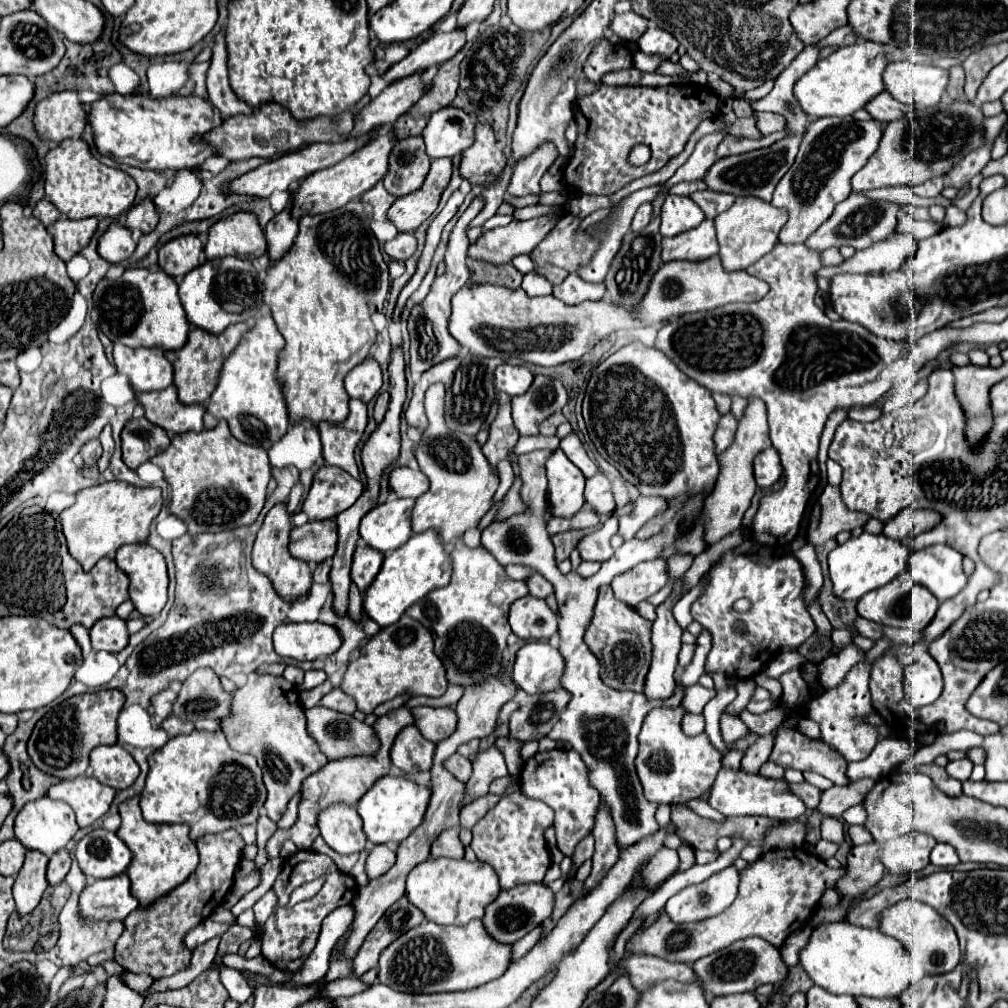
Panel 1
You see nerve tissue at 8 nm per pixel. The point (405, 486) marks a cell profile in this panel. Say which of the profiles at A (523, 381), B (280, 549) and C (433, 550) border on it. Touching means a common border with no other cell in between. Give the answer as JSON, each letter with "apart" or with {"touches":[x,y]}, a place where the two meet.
{"A":"apart","B":"apart","C":"apart"}

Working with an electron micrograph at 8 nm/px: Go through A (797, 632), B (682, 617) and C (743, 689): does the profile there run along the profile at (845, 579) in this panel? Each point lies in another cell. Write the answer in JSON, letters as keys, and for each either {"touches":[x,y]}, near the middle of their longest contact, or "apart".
{"A":"apart","B":"apart","C":"apart"}

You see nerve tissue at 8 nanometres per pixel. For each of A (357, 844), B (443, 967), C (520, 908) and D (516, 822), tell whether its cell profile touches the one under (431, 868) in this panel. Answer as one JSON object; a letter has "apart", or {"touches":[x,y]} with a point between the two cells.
{"A":"apart","B":{"touches":[452,924]},"C":{"touches":[490,903]},"D":{"touches":[494,871]}}

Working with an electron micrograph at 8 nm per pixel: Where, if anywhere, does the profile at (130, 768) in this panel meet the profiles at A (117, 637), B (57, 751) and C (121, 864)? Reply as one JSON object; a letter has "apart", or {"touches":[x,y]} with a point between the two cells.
{"A":"apart","B":{"touches":[98,746]},"C":"apart"}

